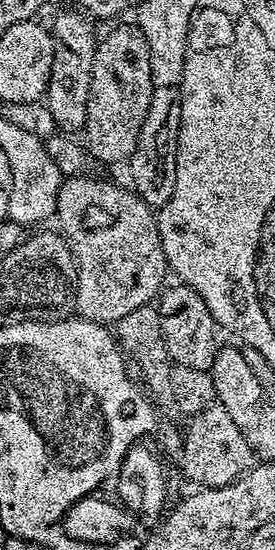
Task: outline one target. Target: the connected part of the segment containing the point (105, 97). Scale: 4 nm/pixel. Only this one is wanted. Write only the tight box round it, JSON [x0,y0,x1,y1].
[87,26,154,165]

